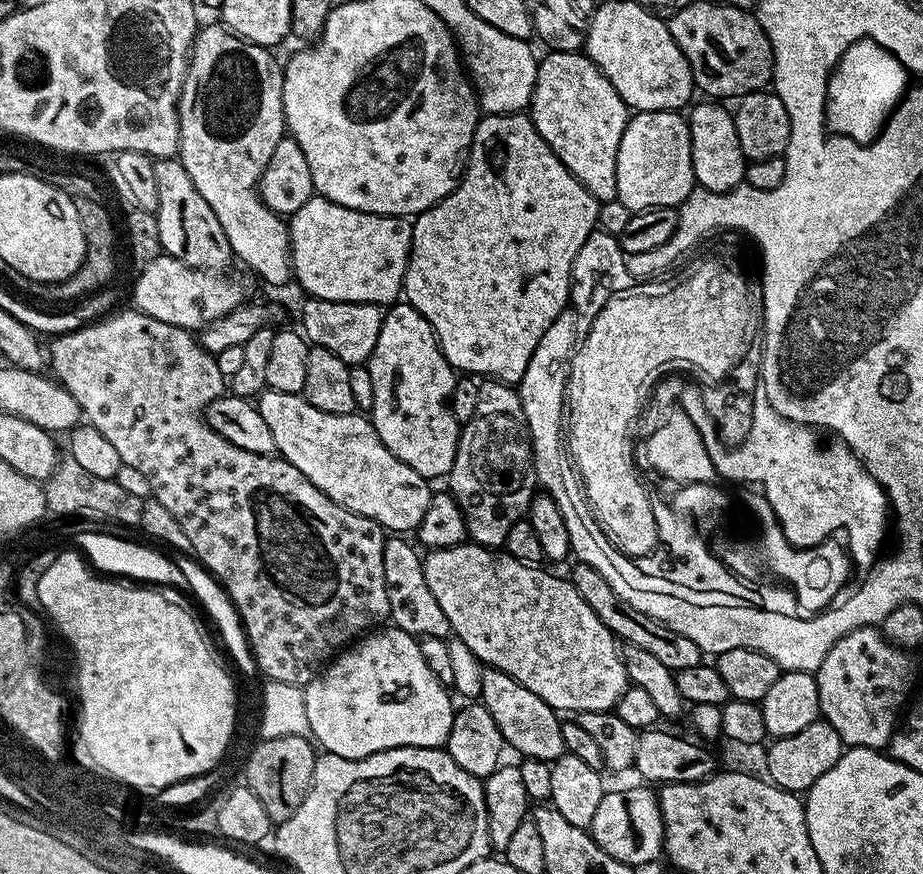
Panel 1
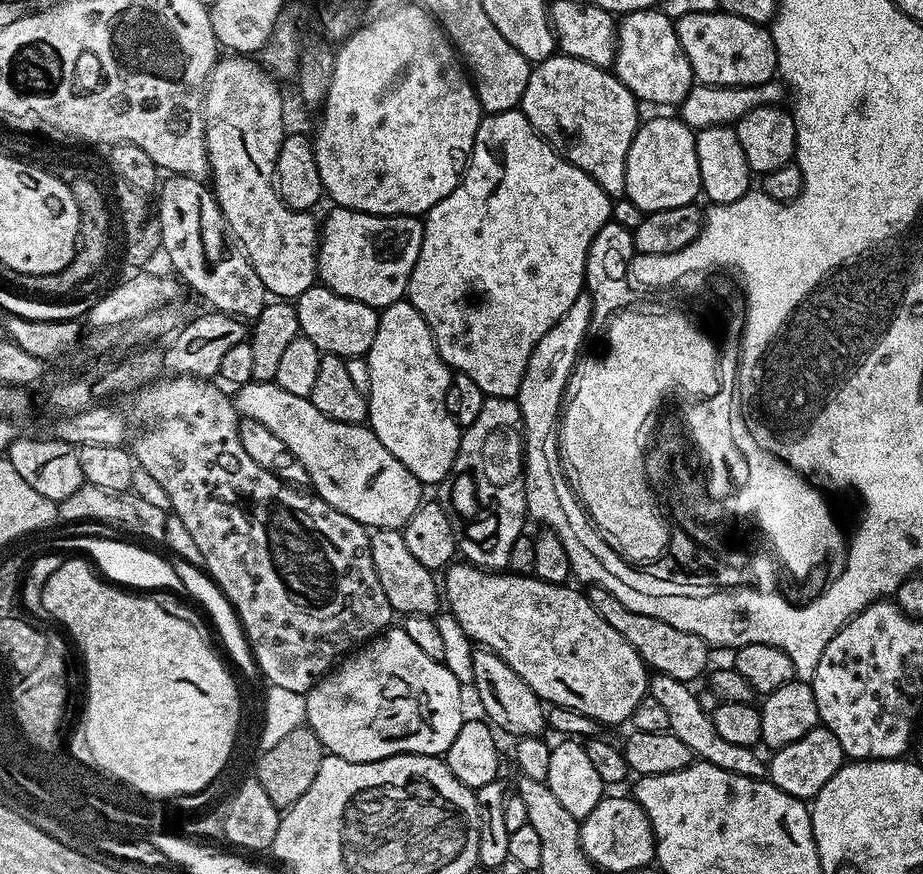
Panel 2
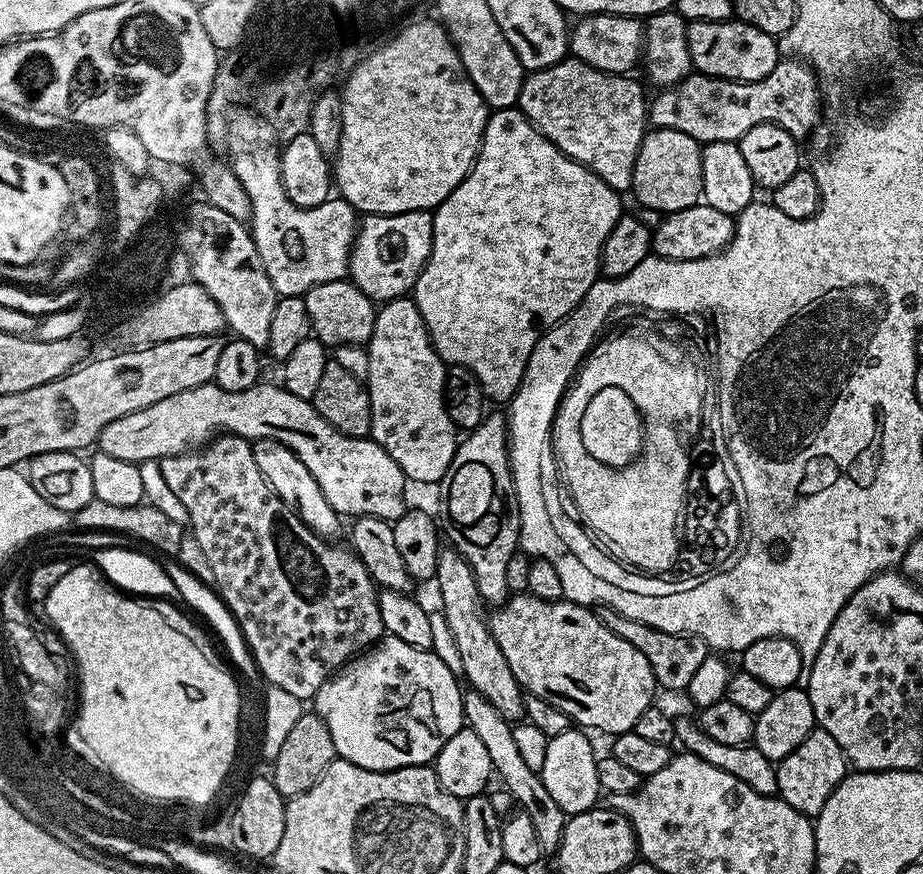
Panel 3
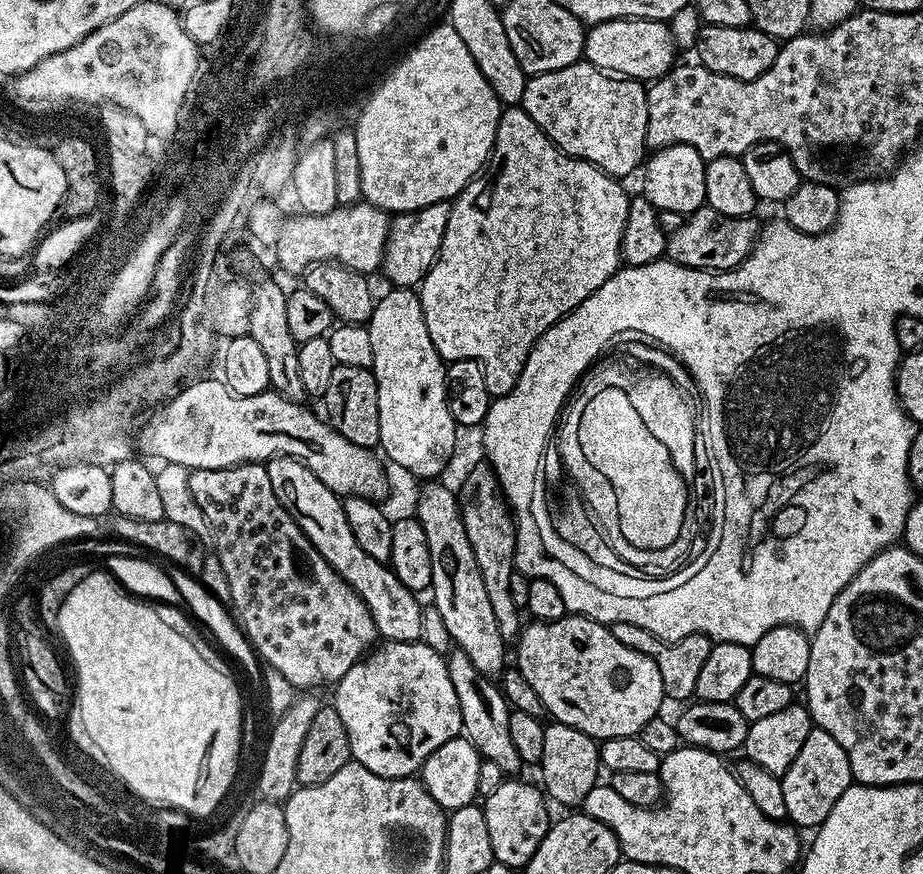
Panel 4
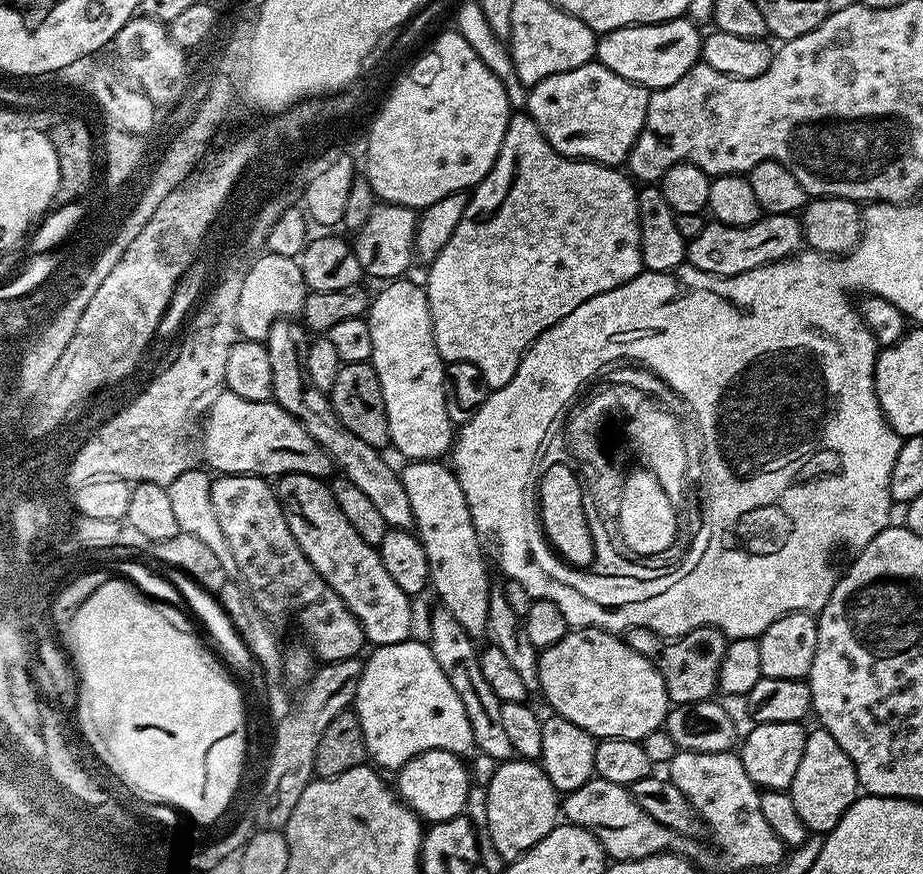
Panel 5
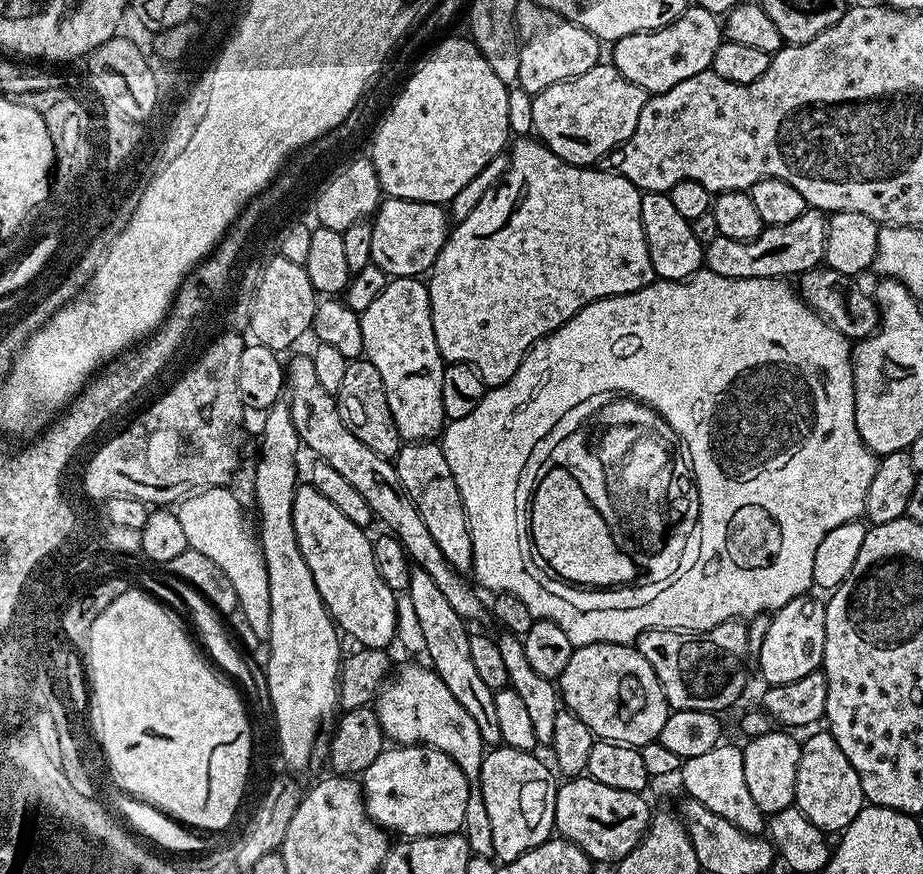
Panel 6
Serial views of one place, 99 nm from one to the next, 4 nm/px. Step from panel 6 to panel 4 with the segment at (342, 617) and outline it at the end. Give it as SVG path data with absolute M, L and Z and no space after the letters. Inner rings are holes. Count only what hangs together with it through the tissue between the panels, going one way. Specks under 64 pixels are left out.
M274 456L267 461L270 486L274 486L274 494L278 502L294 518L294 522L306 534L308 541L326 558L330 566L346 581L352 589L366 602L366 610L370 610L370 618L374 618L377 633L385 641L411 645L421 639L423 630L423 607L417 593L411 592L392 573L388 564L378 562L378 558L370 558L362 546L358 546L354 533L350 531L350 522L346 522L344 501L336 495L326 482L322 482L300 460L289 456Z

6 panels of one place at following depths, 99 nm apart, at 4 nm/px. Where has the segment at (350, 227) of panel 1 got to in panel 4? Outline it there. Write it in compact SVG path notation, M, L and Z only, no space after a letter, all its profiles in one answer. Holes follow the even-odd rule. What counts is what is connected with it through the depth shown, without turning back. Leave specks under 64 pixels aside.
M443 200L434 202L434 206L426 206L422 210L402 212L391 217L382 265L382 276L389 280L389 285L411 289L419 285L431 270L436 255L440 252L442 234L446 234L446 222L450 222L451 209L451 203Z

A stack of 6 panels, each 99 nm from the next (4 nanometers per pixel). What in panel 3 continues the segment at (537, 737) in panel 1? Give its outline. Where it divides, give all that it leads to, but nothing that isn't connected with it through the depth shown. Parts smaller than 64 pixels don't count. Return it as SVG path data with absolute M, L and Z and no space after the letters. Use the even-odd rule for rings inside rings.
M451 546L440 549L438 566L434 584L440 587L440 604L450 633L454 636L455 645L462 658L463 679L469 680L471 691L481 692L508 721L516 722L524 716L524 697L520 684L514 678L514 670L510 670L502 650L498 650L498 642L494 642L494 634L488 628L486 605L480 595L474 574L460 553Z

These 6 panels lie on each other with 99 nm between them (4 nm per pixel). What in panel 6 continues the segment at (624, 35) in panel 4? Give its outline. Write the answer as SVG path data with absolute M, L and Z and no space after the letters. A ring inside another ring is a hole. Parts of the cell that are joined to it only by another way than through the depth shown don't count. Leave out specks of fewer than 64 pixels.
M689 6L678 19L670 22L670 26L626 34L626 38L615 41L611 45L610 62L620 71L622 78L634 82L634 86L646 93L655 94L678 86L678 82L686 82L686 78L694 78L694 74L709 71L723 40L721 17L710 14L705 8Z

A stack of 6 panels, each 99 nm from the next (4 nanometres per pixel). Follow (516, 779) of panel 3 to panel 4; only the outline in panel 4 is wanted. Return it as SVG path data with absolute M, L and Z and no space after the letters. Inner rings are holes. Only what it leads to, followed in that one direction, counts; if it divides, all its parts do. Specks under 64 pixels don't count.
M449 651L446 659L450 682L454 682L454 690L458 694L463 735L480 751L487 763L489 760L494 767L501 768L504 774L519 773L516 771L522 768L522 761L510 738L510 709L499 687L489 677L483 676L478 666L474 666L474 662L470 662L464 652Z

